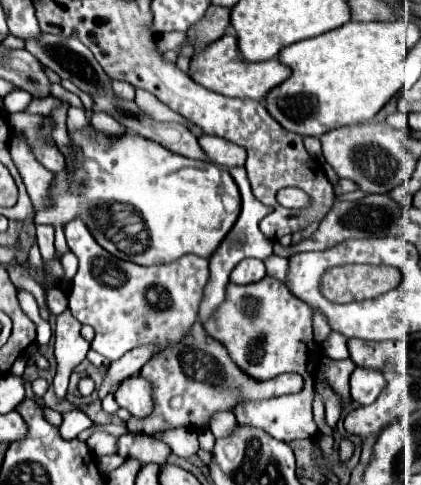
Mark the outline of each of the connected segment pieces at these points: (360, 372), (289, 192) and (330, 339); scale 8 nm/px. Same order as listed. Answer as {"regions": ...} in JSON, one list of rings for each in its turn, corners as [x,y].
{"regions":[[[[356,367],[350,375],[350,397],[360,405],[374,403],[376,397],[380,395],[384,383],[386,383],[386,379],[380,371]]],[[[280,189],[278,191],[278,201],[284,205],[284,207],[290,207],[290,209],[304,209],[308,207],[308,195],[304,195],[300,189]]],[[[334,331],[326,337],[326,341],[322,343],[324,347],[324,353],[330,357],[330,359],[346,359],[350,357],[348,355],[348,339],[344,339],[344,335],[336,335]]]]}

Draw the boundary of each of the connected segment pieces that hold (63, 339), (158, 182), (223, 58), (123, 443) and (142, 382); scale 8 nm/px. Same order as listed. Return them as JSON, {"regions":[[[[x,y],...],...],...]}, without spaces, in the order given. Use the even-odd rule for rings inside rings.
{"regions":[[[[70,309],[56,315],[54,355],[58,359],[58,373],[54,377],[54,391],[58,399],[66,397],[70,373],[86,359],[86,353],[90,349],[90,343],[80,335],[80,327],[80,321],[72,317]]],[[[88,125],[78,131],[68,131],[68,135],[74,147],[74,173],[68,169],[54,173],[54,185],[48,193],[50,205],[48,209],[38,211],[34,217],[36,223],[54,227],[54,246],[61,255],[69,251],[63,227],[74,219],[74,213],[80,213],[92,237],[101,247],[118,259],[138,265],[170,263],[186,253],[210,257],[236,223],[240,213],[240,195],[226,169],[218,169],[214,163],[176,155],[160,143],[134,133],[108,137],[106,133]],[[114,205],[132,205],[140,213],[150,235],[150,247],[144,253],[127,255],[108,239],[106,233],[110,227],[114,227]]],[[[224,35],[218,41],[204,47],[200,53],[192,55],[190,59],[190,77],[198,85],[204,85],[206,89],[220,93],[224,97],[240,97],[240,99],[256,99],[262,101],[266,93],[286,81],[290,77],[290,69],[284,67],[278,59],[262,61],[262,63],[246,63],[238,55],[238,45],[234,35]]],[[[126,433],[120,437],[120,455],[126,457],[138,457],[142,463],[160,463],[164,465],[170,457],[170,447],[162,441],[156,441],[148,435],[134,435]]],[[[140,375],[126,379],[114,397],[120,403],[120,407],[126,407],[138,419],[146,419],[154,411],[152,385]]]]}

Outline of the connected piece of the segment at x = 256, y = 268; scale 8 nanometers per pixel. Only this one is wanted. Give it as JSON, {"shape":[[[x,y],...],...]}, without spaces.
{"shape":[[[244,259],[234,267],[230,281],[244,285],[244,283],[254,283],[264,275],[266,275],[266,269],[264,269],[264,263],[260,259]]]}

